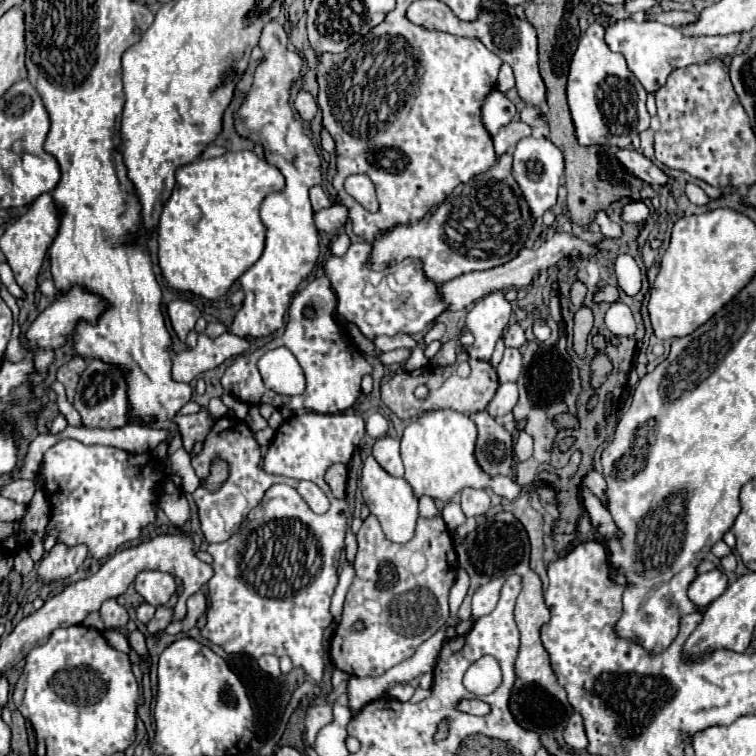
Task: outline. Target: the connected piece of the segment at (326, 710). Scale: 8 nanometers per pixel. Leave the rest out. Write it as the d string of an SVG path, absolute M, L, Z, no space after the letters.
M327 704L312 707L307 711L304 722L305 737L311 746L319 730L330 723L332 718L332 707Z

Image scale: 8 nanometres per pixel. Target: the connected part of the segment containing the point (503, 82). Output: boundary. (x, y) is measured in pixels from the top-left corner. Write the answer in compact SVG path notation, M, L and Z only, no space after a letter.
M503 63L503 65L501 65L501 69L499 69L497 89L499 89L499 91L503 91L503 93L507 93L511 87L515 87L515 77L513 77L511 67L509 67L507 63Z

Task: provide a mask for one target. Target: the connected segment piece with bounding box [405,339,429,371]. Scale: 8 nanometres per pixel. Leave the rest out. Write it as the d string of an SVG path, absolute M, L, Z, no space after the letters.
M421 339L421 341L417 341L417 347L413 349L409 361L405 363L405 369L407 369L407 371L415 371L415 369L421 369L421 367L427 365L429 359L423 355L423 349L425 349L425 341Z

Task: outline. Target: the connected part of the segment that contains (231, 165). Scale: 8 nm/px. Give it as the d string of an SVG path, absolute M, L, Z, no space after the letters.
M237 151L207 161L193 161L179 167L175 177L177 183L163 205L157 227L161 273L169 287L177 291L191 291L205 299L219 299L227 295L231 285L261 257L267 229L259 217L259 207L269 193L283 189L285 179L277 167L271 167L253 151Z

